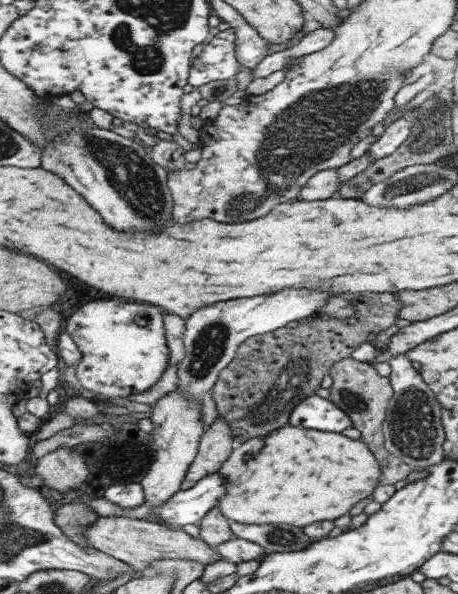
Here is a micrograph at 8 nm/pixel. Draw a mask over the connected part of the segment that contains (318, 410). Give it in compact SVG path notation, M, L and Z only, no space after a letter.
M311 395L302 400L291 414L291 426L315 428L323 432L343 432L353 427L352 417L330 398Z

